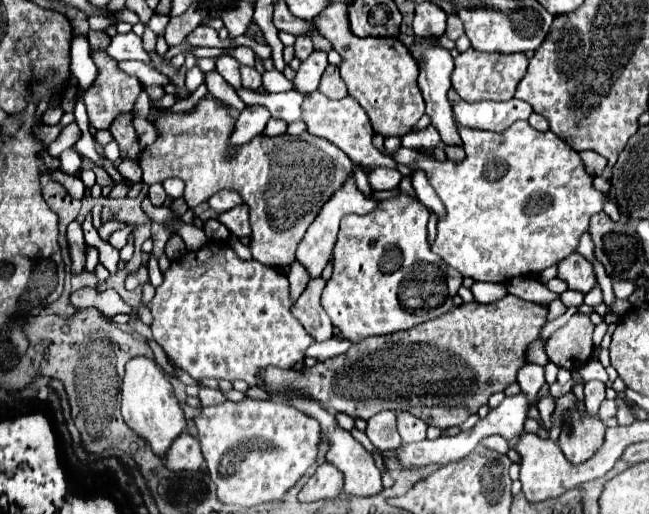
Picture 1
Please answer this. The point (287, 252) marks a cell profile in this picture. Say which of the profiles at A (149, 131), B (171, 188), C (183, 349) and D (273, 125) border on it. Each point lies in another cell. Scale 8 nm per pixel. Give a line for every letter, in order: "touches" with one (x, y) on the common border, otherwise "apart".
A: touches (155, 139)
B: touches (180, 179)
C: touches (264, 263)
D: touches (272, 136)

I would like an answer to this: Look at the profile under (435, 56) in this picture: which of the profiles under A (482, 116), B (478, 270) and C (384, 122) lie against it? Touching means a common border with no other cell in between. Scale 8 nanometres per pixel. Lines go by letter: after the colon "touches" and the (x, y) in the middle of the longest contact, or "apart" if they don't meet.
A: touches (452, 109)
B: touches (459, 134)
C: touches (417, 79)

